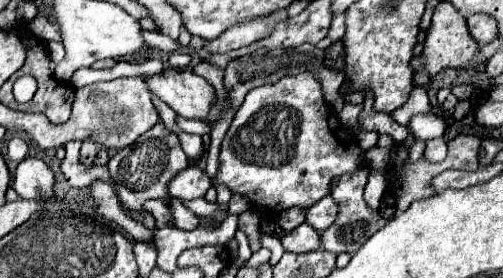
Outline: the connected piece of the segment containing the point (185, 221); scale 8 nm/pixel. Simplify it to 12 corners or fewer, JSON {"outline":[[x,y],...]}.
{"outline":[[170,200],[174,226],[193,230],[199,218],[180,200]]}

